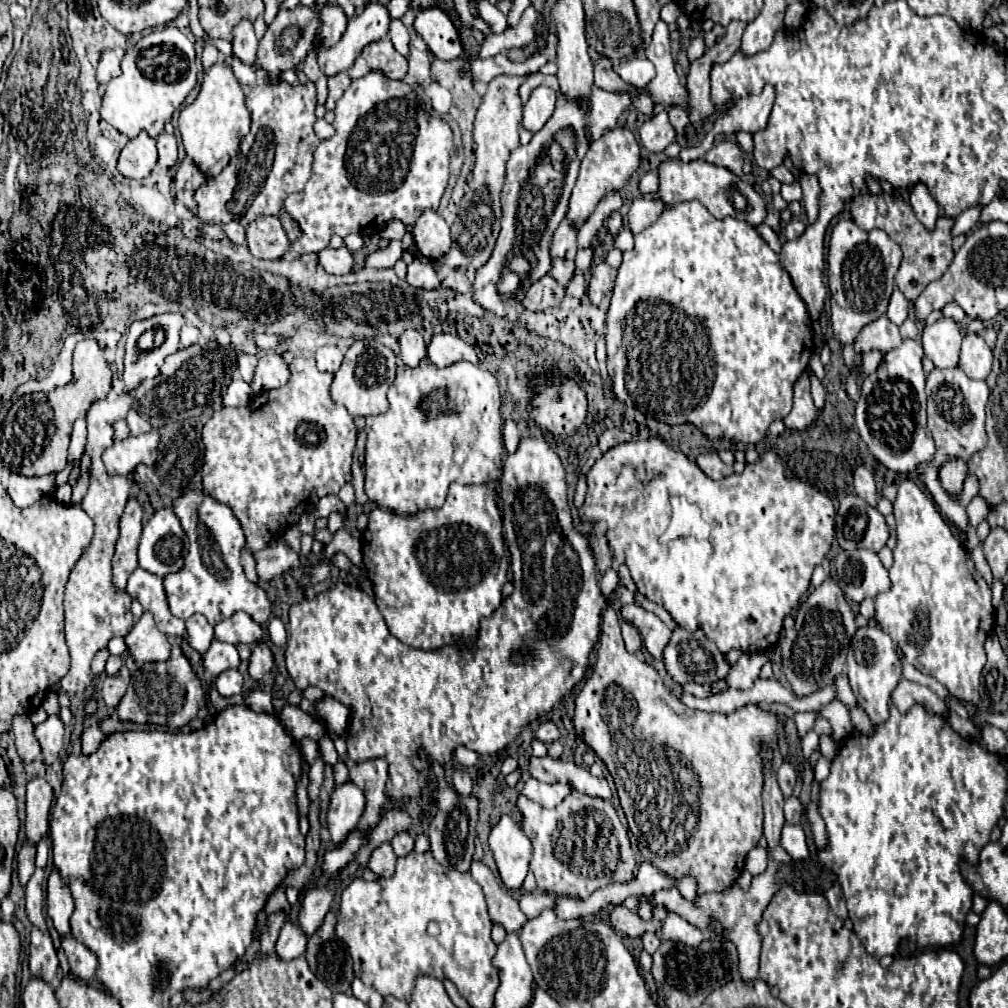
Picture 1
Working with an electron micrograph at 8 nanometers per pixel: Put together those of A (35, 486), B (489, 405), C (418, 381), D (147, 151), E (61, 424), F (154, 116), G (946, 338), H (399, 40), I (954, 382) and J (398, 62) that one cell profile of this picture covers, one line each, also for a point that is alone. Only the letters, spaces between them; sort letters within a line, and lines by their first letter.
A
B C
D
E
F
G
H
I
J

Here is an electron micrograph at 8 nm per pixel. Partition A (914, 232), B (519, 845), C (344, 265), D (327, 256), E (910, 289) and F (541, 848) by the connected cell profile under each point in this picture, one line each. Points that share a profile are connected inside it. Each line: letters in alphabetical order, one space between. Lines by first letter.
A E
B
C D
F

